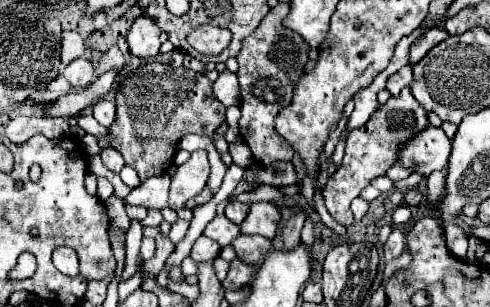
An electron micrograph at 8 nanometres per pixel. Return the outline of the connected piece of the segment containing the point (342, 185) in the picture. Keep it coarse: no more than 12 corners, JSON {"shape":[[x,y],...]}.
{"shape":[[409,88],[349,132],[343,164],[327,180],[325,208],[353,224],[351,200],[425,130]]}

